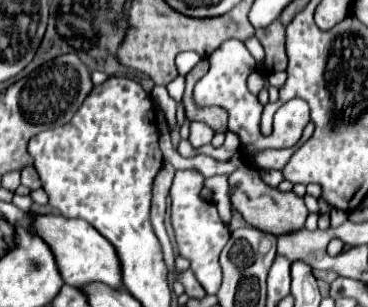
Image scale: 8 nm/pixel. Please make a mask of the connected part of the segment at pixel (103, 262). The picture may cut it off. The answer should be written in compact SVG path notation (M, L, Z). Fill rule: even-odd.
M39 215L35 217L35 229L37 229L37 235L41 235L55 251L57 267L67 285L87 287L91 283L103 283L111 289L123 289L121 261L117 257L115 247L87 221L67 219L61 215Z

